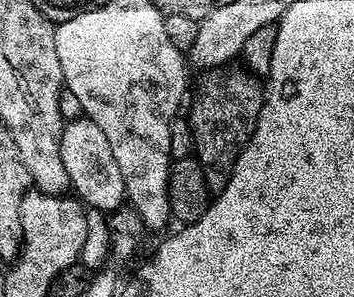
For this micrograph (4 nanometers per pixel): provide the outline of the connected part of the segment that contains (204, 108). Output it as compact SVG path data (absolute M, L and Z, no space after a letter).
M239 68L227 82L206 82L202 95L188 113L190 131L194 137L193 157L197 158L211 191L220 192L234 170L240 152L248 144L256 128L262 107L264 86L255 75Z

